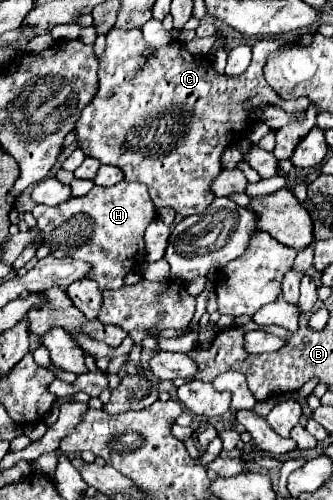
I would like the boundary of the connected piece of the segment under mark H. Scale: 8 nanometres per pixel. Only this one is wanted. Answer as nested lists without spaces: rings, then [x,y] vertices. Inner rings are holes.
[[[119,182],[103,188],[93,186],[87,196],[69,198],[59,206],[35,206],[33,216],[37,228],[45,232],[45,244],[57,258],[71,256],[93,266],[87,278],[99,284],[99,290],[117,290],[123,286],[123,276],[135,270],[145,254],[143,232],[155,220],[155,208],[147,186],[141,182]]]

